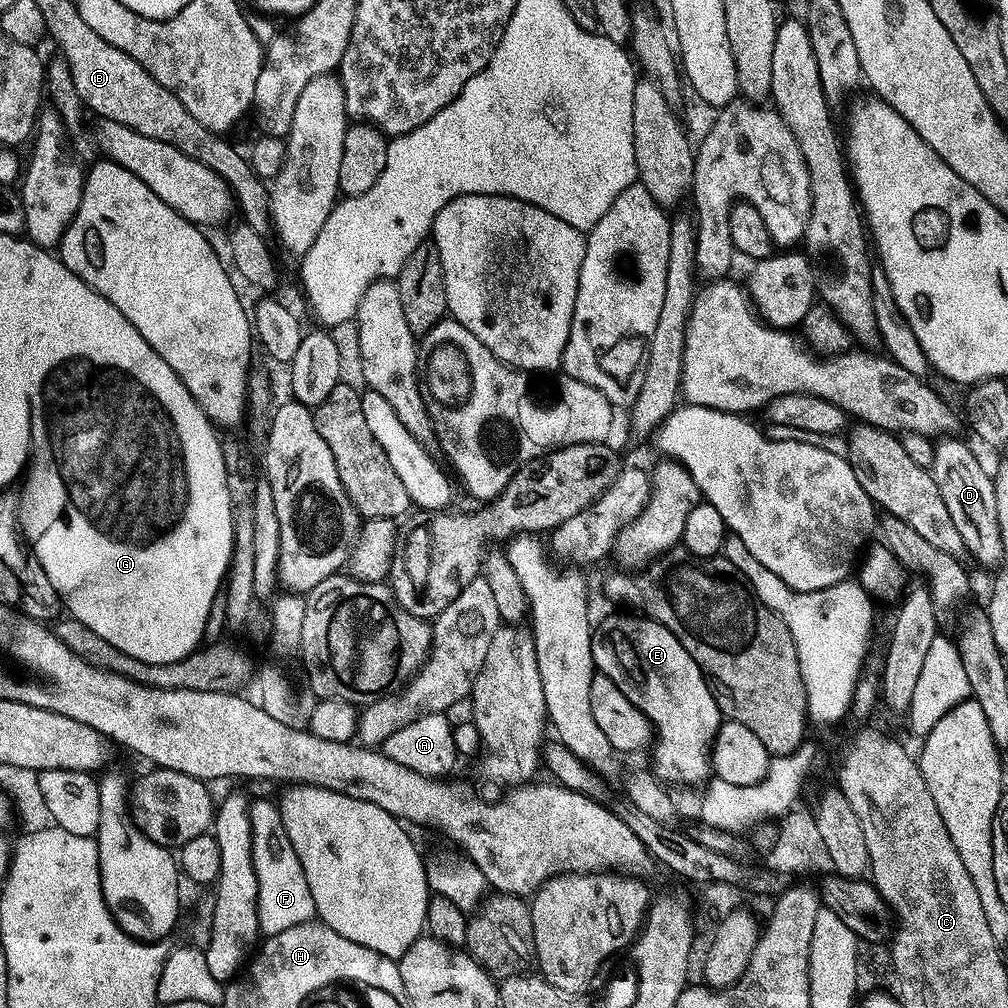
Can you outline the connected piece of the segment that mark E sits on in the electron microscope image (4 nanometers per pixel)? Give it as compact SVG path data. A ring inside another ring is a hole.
M636 614L628 615L632 616L612 616L598 624L595 629L592 638L592 663L595 671L610 678L610 682L614 682L614 686L618 686L618 690L622 690L622 694L626 694L632 705L642 710L642 714L646 714L652 724L658 739L650 748L650 768L656 779L668 786L700 783L703 785L712 772L712 744L716 741L722 723L718 702L708 689L708 681L700 673L698 664L690 654L686 654L686 646L682 646L682 642L674 638L670 629L662 626L657 620L641 618Z

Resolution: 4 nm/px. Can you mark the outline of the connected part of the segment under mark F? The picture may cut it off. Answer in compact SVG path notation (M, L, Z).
M253 799L248 812L252 827L253 868L257 876L257 916L261 933L270 937L282 934L282 930L290 930L290 926L309 923L316 916L316 907L302 862L298 862L298 854L294 854L286 826L282 826L279 807L273 801L271 804L268 800Z

